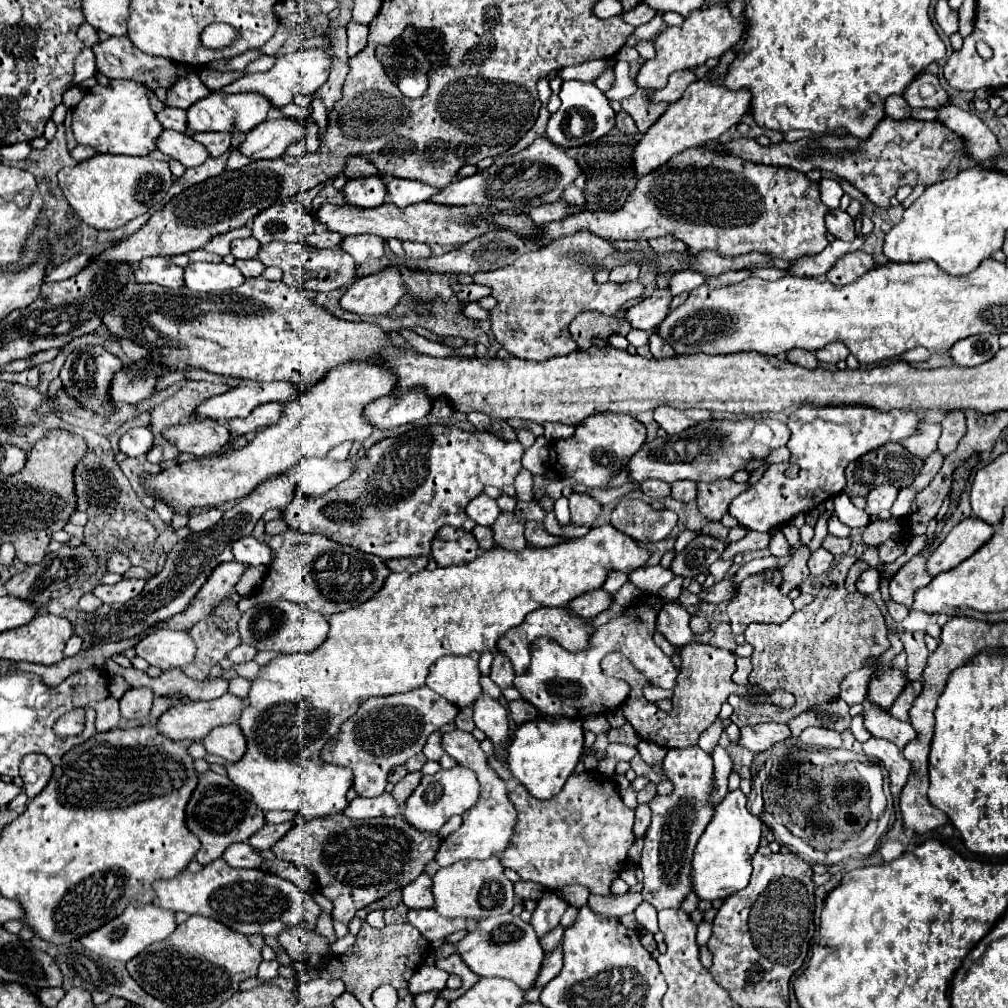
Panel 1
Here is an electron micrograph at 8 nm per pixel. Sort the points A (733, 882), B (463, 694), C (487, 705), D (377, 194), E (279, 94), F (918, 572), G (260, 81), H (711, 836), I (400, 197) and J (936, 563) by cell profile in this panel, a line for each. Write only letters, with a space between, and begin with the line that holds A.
A H
B
C
D
E G
F
I
J

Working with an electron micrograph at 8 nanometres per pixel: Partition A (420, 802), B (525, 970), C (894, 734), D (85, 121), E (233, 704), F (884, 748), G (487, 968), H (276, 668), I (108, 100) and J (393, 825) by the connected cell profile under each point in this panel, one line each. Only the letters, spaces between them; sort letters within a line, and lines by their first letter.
A
B G
C
D I
E
F
H
J

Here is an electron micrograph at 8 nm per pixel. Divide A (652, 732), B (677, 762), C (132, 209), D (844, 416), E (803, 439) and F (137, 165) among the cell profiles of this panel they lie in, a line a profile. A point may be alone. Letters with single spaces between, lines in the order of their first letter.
A
B
C F
D E

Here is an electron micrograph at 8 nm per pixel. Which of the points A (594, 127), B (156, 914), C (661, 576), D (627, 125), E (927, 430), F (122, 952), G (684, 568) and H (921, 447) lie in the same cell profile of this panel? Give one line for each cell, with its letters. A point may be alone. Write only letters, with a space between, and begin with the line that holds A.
A
B F
C
D
E H
G

